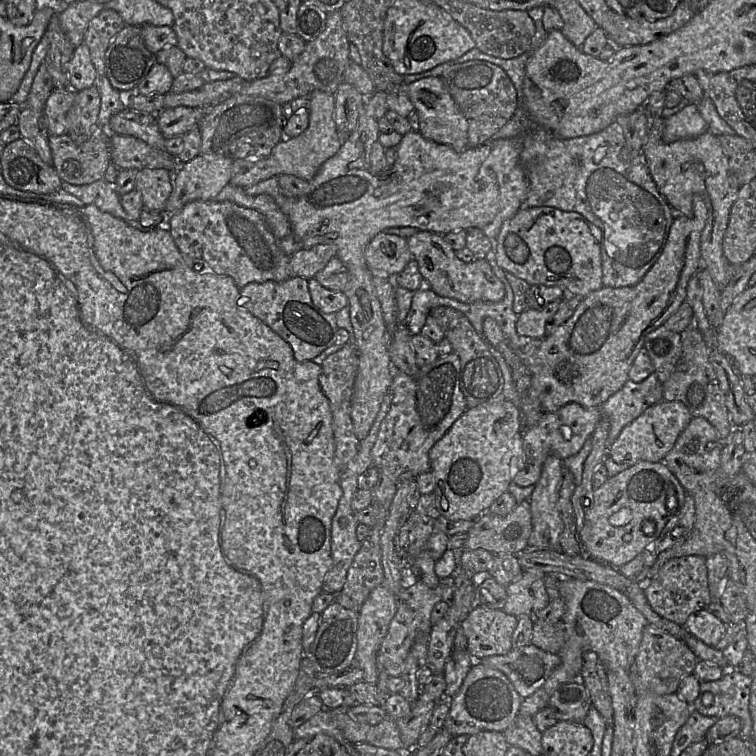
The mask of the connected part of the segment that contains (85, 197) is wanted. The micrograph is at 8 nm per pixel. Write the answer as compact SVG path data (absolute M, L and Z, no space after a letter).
M105 178L83 185L73 185L62 181L61 189L71 193L85 205L94 204L100 210L117 218L126 219L128 215L122 207L115 183L110 183Z

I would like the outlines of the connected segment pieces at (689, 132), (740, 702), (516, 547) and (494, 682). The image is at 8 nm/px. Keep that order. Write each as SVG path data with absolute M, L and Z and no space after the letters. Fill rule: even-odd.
M689 103L679 112L664 119L662 141L670 144L681 139L695 138L708 131L697 104Z
M728 669L721 679L700 683L699 695L691 705L691 709L718 720L727 716L736 716L741 720L739 737L750 739L752 719L749 711L752 676L745 676L736 669ZM705 692L713 694L710 706L702 703Z
M523 501L506 516L484 512L469 529L464 548L484 549L492 554L519 555L528 548L532 532L529 501Z
M475 662L459 691L449 699L449 714L444 729L451 737L484 731L504 732L518 715L522 698L501 671Z

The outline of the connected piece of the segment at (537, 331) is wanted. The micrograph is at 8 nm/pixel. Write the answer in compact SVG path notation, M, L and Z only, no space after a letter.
M558 298L542 308L527 309L518 314L516 331L522 339L539 339L546 334L546 326L566 298Z

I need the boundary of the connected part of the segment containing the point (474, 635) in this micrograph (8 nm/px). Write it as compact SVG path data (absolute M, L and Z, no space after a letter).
M475 605L461 623L467 638L467 652L475 661L508 654L517 622L516 616L502 610Z

